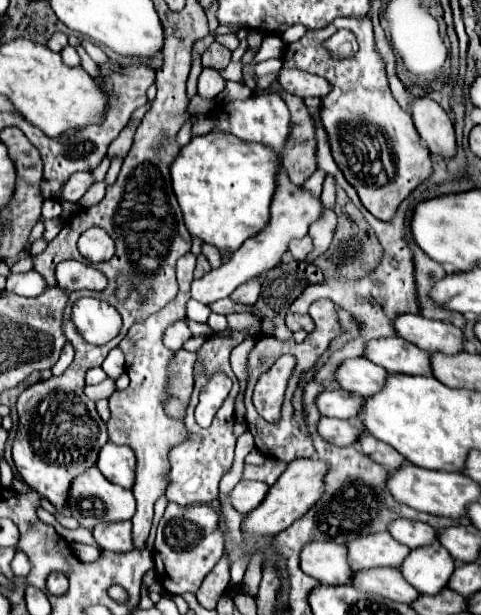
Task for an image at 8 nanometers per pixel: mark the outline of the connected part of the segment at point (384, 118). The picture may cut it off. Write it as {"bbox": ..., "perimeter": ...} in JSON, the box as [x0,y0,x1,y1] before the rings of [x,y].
{"bbox":[284,17,432,221],"perimeter":[[[344,17],[344,27],[350,29],[356,38],[360,49],[352,59],[334,59],[328,49],[324,47],[324,41],[329,39],[339,29],[338,25],[330,23],[320,30],[308,31],[300,41],[290,43],[284,53],[284,67],[296,67],[314,75],[320,75],[332,83],[330,95],[322,99],[322,123],[330,135],[330,147],[332,155],[342,169],[344,177],[348,179],[350,185],[358,191],[358,197],[362,205],[380,221],[390,221],[400,207],[400,203],[418,187],[422,185],[430,175],[432,175],[432,161],[428,149],[422,145],[420,135],[412,123],[412,117],[394,101],[388,81],[386,81],[386,71],[382,65],[382,59],[374,47],[374,33],[372,33],[372,23],[370,17]]]}

